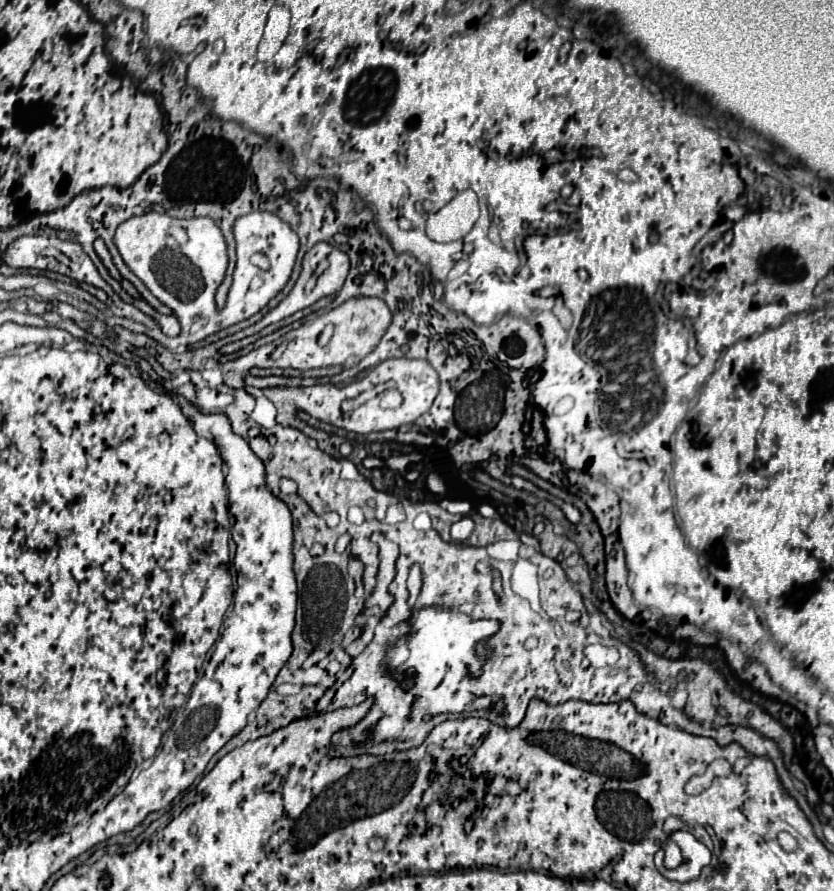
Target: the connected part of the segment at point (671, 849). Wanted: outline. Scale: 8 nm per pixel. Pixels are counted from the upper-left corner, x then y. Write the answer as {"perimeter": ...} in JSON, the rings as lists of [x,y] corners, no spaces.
{"perimeter":[[[668,843],[666,845],[666,867],[676,867],[680,861],[682,861],[682,857],[680,857],[678,847],[674,843]]]}

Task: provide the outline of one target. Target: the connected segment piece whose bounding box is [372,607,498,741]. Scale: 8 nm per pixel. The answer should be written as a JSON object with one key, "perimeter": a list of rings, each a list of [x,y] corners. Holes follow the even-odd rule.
{"perimeter":[[[462,607],[460,611],[454,609],[446,609],[446,611],[438,611],[438,609],[422,609],[416,613],[416,625],[412,627],[412,623],[402,623],[400,631],[406,635],[410,629],[414,629],[416,633],[408,639],[410,645],[410,659],[404,665],[402,671],[394,671],[392,677],[398,677],[406,683],[411,684],[411,688],[416,688],[417,698],[414,701],[410,713],[404,718],[400,717],[384,717],[378,721],[378,725],[372,729],[374,741],[393,741],[394,739],[404,740],[404,727],[407,720],[417,721],[421,718],[428,719],[430,715],[436,713],[460,713],[460,711],[476,711],[476,709],[484,709],[490,705],[488,697],[474,697],[472,693],[468,693],[466,689],[462,689],[462,681],[468,677],[468,669],[466,669],[466,661],[470,661],[472,665],[472,675],[480,675],[484,669],[484,655],[480,655],[476,651],[476,643],[480,643],[482,639],[494,635],[498,631],[498,623],[496,621],[472,621],[470,619],[470,607]],[[422,647],[436,647],[434,653],[428,653],[428,649]]]}

